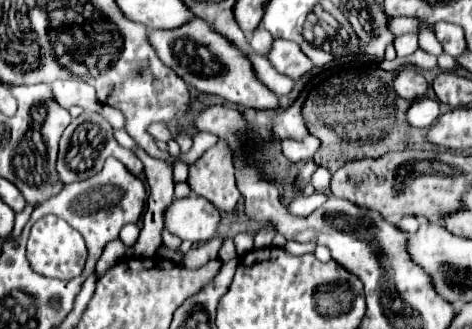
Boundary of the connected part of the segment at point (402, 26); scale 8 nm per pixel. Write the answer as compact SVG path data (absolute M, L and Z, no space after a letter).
M393 17L389 21L389 28L394 36L405 33L419 33L421 21L412 17Z

